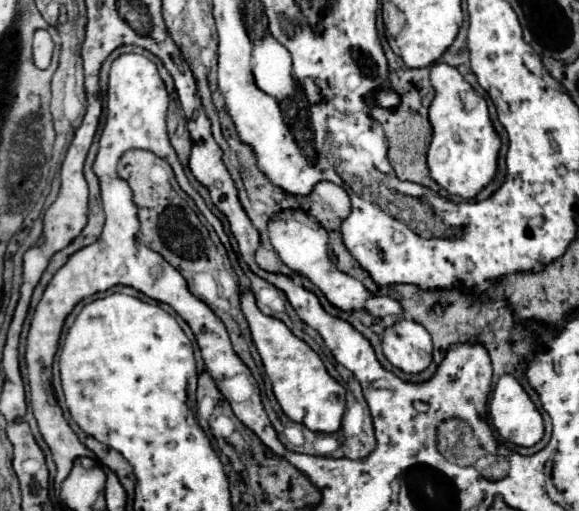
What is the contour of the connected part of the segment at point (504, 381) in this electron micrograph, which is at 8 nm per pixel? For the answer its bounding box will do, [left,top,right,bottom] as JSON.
[490,374,544,446]

